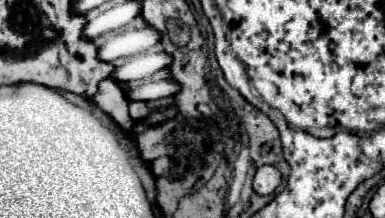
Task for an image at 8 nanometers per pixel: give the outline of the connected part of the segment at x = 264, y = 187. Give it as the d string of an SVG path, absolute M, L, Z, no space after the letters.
M261 166L261 168L257 168L255 178L253 178L253 190L259 196L273 194L279 184L281 184L281 174L279 174L277 168L273 168L273 166Z

